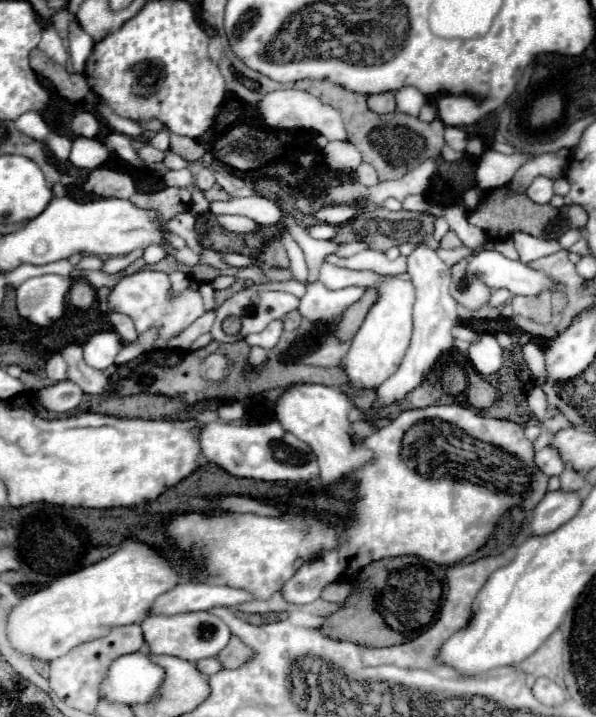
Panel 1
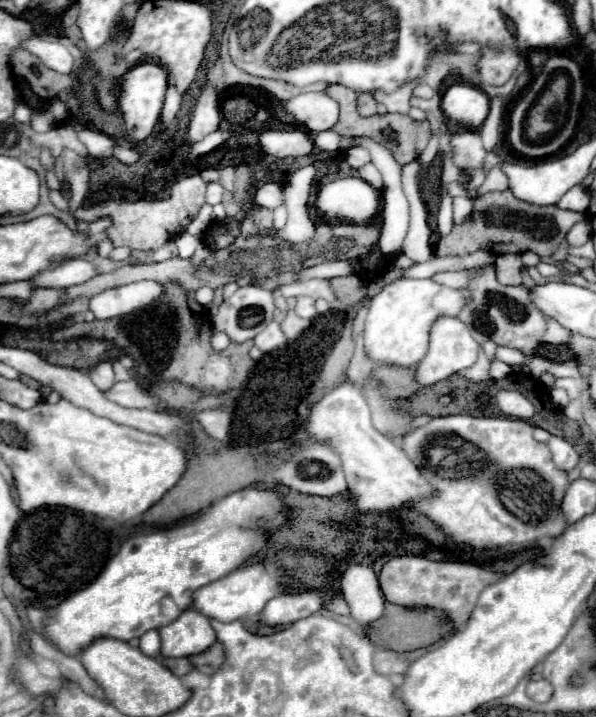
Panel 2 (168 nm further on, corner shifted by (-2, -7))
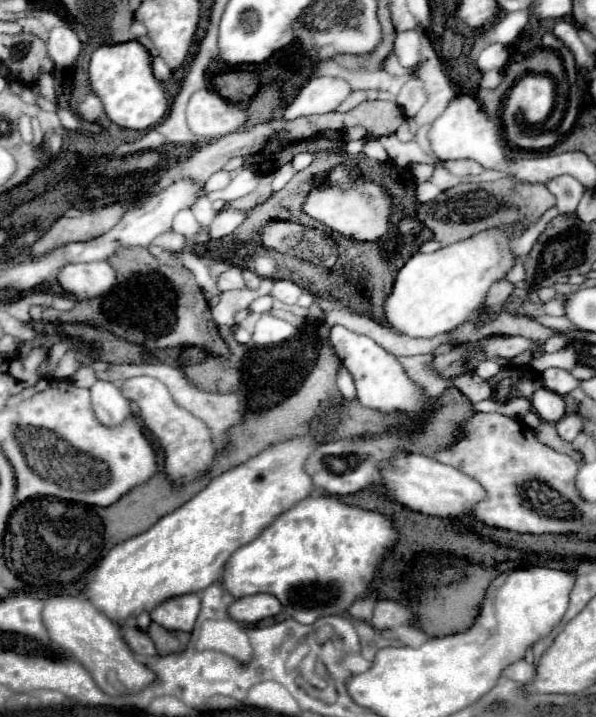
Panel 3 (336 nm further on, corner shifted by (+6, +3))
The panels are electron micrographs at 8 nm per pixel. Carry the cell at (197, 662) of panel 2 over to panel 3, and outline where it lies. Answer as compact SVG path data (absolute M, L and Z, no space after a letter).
M156 622L150 624L148 636L152 638L152 642L156 644L156 648L158 648L158 652L162 656L180 654L180 652L184 652L188 648L188 642L190 642L188 632L170 632L170 630L164 630L162 626L158 626Z

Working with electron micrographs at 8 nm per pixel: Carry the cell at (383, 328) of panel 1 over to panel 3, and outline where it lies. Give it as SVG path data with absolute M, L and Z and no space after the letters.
M498 228L480 232L432 254L414 254L400 268L390 294L386 294L386 326L408 338L434 338L464 324L484 302L490 284L504 278L512 268L514 256L508 252L508 240L512 236L516 234Z

